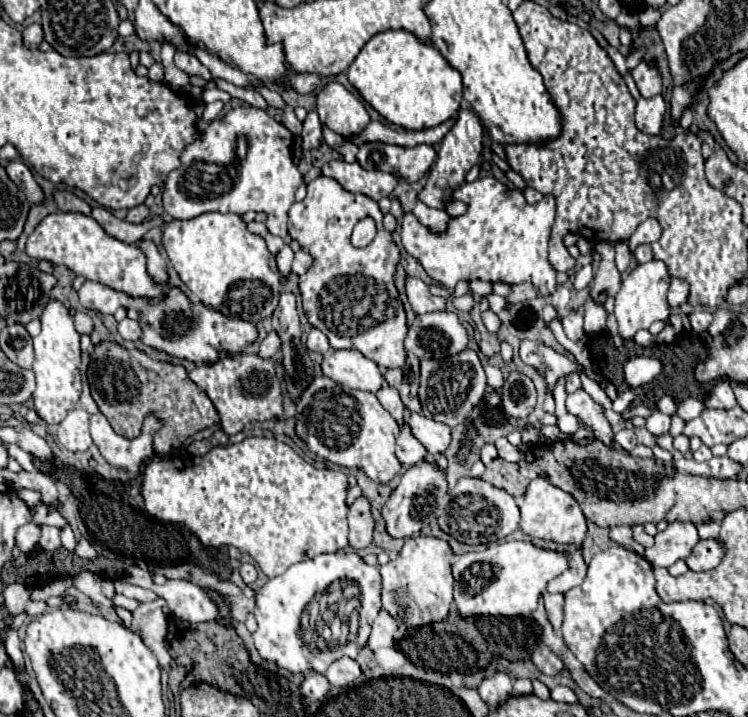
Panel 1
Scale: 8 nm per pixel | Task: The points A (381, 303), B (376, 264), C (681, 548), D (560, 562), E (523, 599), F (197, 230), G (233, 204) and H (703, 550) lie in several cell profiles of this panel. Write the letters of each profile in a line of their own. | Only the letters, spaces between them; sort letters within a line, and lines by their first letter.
A B
C
D E
F
G
H

